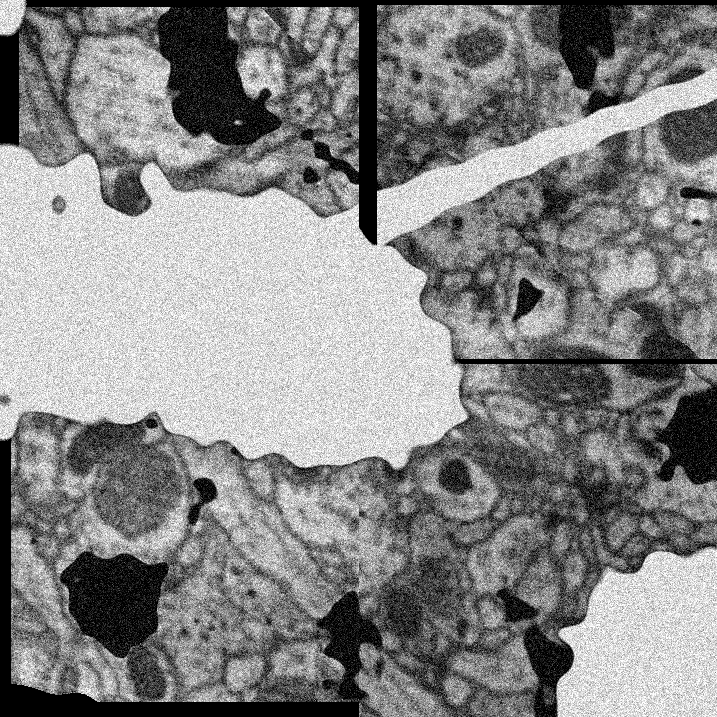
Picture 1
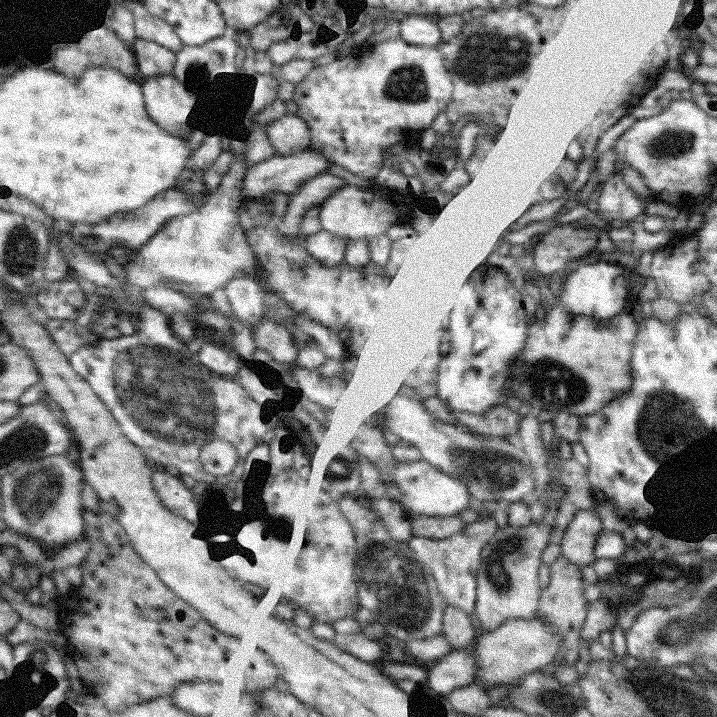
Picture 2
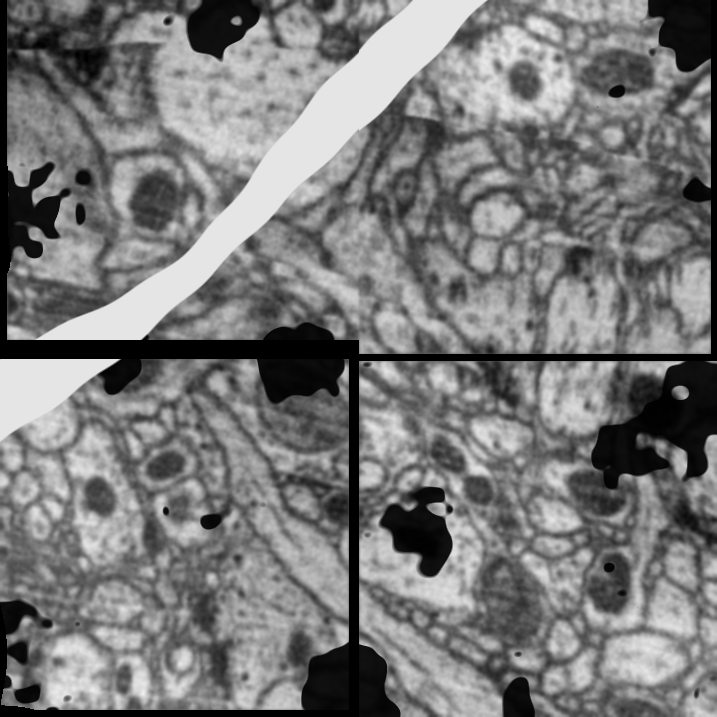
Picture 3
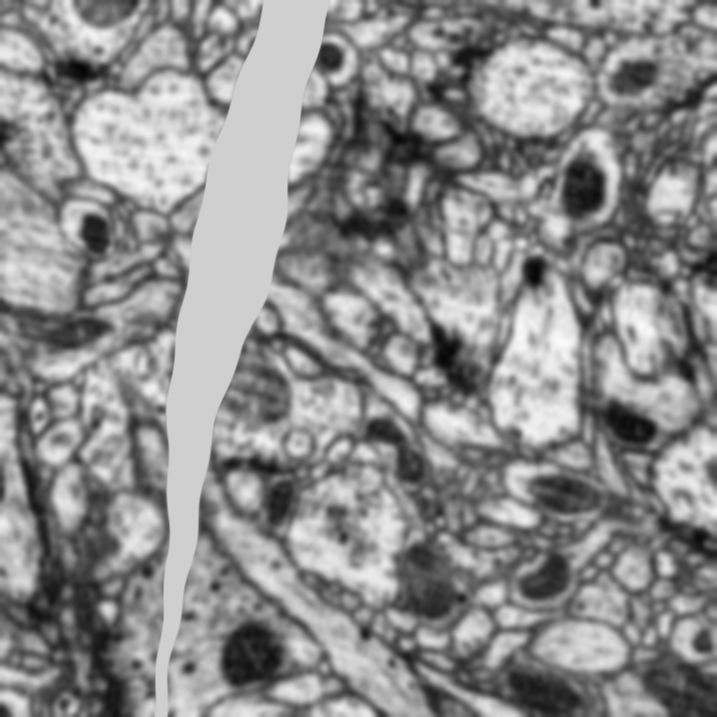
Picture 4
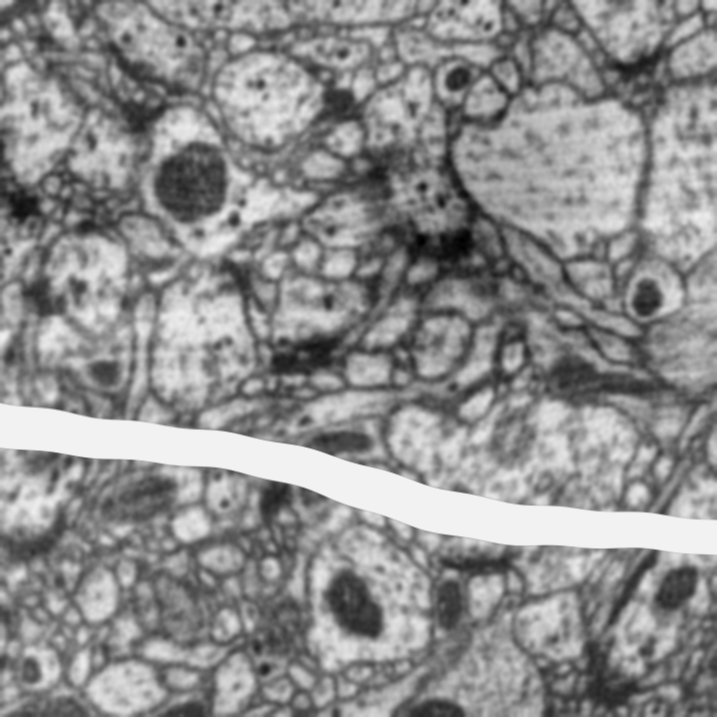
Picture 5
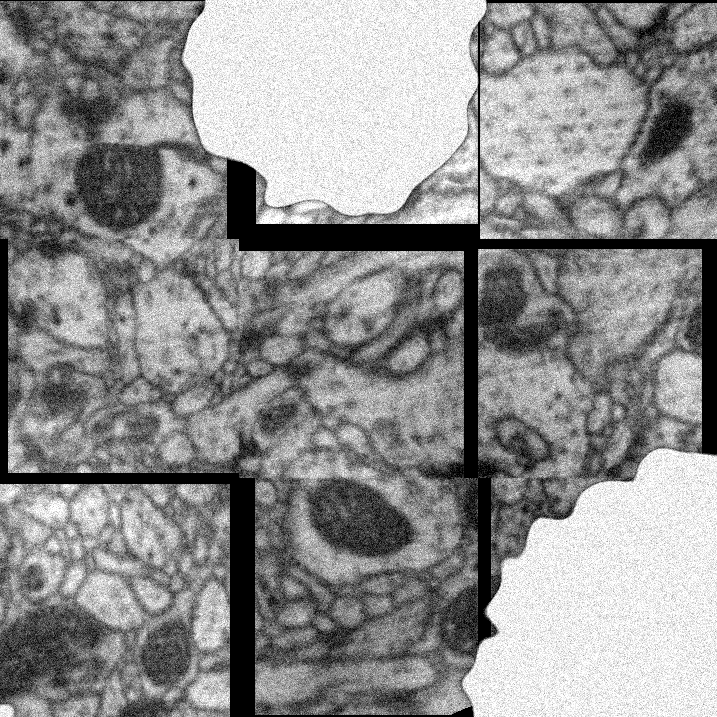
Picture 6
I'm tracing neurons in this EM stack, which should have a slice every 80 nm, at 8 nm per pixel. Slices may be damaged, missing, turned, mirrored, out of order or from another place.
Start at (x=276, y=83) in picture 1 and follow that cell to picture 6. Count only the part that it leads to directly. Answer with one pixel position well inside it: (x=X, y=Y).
(x=499, y=53)

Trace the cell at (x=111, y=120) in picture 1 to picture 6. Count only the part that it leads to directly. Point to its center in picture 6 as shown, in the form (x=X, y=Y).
(x=551, y=124)

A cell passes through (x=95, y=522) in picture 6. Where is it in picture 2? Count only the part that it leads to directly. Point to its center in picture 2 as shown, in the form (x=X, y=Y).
(x=578, y=545)

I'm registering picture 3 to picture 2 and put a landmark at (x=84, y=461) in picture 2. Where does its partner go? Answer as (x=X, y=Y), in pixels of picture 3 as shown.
(x=224, y=479)

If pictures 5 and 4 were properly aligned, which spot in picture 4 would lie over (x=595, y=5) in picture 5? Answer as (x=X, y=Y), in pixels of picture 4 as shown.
(x=134, y=2)

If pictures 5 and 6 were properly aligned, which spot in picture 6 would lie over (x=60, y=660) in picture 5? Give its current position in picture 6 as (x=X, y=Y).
(x=57, y=568)

